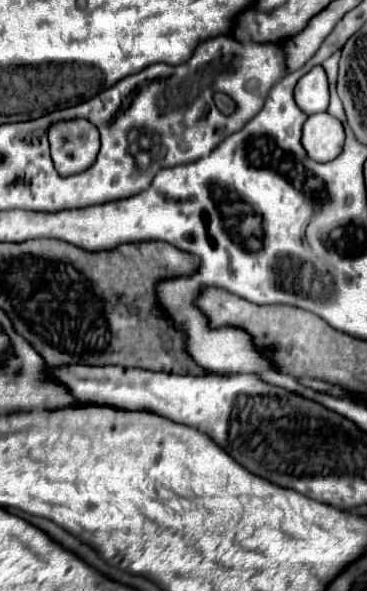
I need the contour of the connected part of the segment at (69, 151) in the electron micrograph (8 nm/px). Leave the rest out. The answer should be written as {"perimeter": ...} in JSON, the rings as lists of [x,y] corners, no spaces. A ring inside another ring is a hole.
{"perimeter":[[[85,119],[53,123],[48,130],[48,141],[55,169],[61,176],[84,171],[95,161],[99,153],[99,131],[93,123]],[[58,157],[73,159],[73,164],[58,167]]]}

